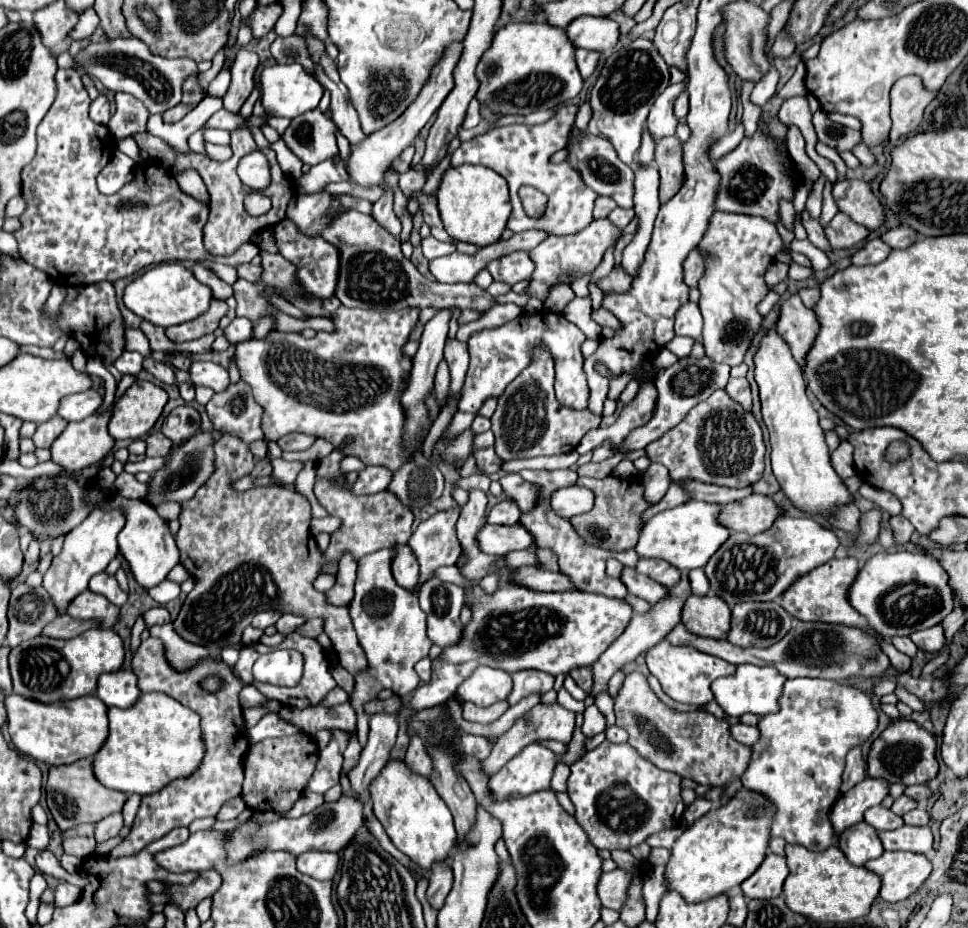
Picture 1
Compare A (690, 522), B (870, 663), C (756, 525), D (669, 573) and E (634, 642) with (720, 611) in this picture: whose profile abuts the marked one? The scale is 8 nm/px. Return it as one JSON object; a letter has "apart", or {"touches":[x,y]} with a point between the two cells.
{"A":"apart","B":{"touches":[699,635]},"C":"apart","D":"apart","E":{"touches":[682,607]}}

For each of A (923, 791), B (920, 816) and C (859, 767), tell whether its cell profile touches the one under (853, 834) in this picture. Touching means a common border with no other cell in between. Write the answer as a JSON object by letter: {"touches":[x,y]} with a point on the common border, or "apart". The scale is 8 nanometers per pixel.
{"A":"apart","B":"apart","C":"apart"}

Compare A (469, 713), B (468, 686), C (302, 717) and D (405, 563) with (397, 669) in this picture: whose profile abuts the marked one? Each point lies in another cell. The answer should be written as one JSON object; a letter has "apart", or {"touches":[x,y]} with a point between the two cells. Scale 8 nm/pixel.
{"A":"apart","B":"apart","C":{"touches":[355,715]},"D":{"touches":[393,575]}}

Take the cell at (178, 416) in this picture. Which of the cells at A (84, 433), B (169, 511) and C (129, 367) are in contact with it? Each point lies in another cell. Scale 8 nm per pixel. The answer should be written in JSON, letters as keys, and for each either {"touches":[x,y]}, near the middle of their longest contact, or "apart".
{"A":"apart","B":"apart","C":"apart"}

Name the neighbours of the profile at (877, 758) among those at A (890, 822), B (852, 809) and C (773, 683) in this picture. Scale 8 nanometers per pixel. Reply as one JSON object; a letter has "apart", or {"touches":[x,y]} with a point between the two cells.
{"A":"apart","B":{"touches":[879,778]},"C":"apart"}

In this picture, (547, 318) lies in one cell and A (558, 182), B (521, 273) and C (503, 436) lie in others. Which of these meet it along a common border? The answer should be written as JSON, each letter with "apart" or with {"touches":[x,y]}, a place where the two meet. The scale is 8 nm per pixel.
{"A":"apart","B":"apart","C":{"touches":[553,381]}}

